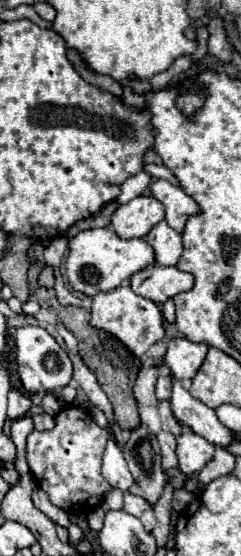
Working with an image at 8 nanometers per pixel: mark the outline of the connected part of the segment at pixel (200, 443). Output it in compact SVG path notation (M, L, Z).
M184 430L178 438L176 454L180 460L180 470L188 476L194 476L214 458L214 446L196 432Z

